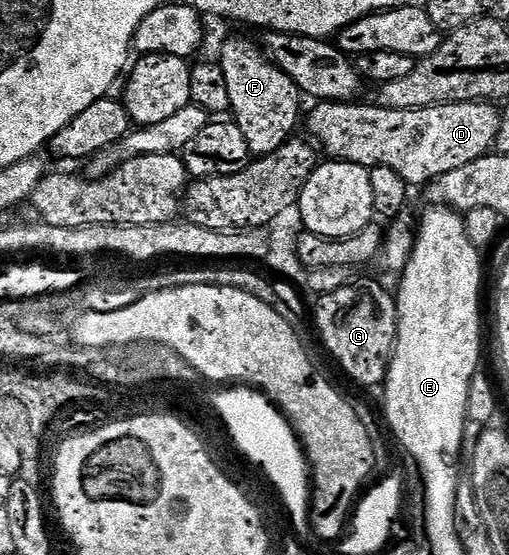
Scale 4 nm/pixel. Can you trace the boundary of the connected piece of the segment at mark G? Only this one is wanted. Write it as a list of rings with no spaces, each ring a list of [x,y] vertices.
[[[363,279],[360,283],[350,281],[335,292],[318,296],[315,307],[315,323],[319,326],[319,335],[331,355],[343,366],[343,371],[355,383],[363,387],[378,388],[387,378],[387,367],[391,363],[391,354],[395,351],[395,334],[399,331],[399,309],[397,299],[379,283]]]

